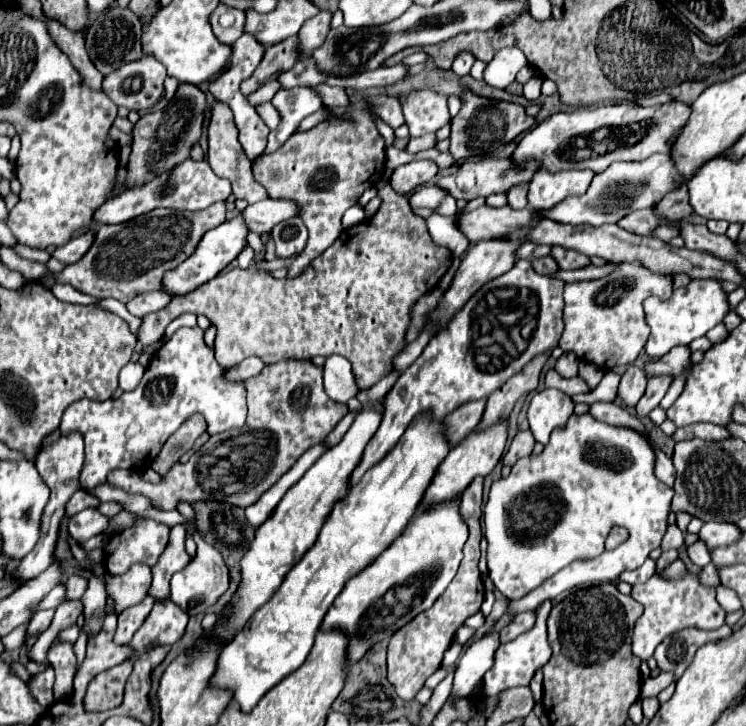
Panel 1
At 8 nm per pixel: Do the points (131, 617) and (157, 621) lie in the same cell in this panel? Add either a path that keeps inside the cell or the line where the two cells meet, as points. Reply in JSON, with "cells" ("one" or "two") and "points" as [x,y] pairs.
{"cells":"two","points":[[129,646],[134,634],[153,610],[156,600]]}

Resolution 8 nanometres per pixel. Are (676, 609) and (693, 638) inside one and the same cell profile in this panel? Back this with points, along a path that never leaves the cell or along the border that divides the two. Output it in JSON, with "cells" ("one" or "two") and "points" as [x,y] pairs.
{"cells":"two","points":[[653,656],[657,645],[665,637],[671,636],[673,633],[681,631],[681,629],[713,630],[726,625]]}

